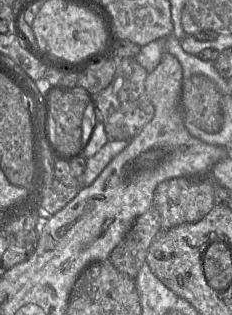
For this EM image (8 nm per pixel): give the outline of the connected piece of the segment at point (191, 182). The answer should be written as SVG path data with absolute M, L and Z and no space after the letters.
M212 172L204 175L174 177L161 182L154 191L153 206L160 215L161 229L170 229L204 218L215 206L216 178Z

